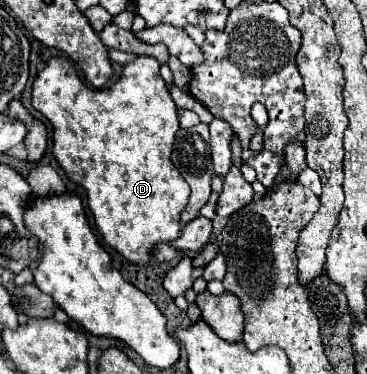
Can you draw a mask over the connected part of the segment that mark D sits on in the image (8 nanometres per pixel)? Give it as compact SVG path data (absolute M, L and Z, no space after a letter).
M140 55L126 63L118 81L106 89L94 89L82 83L68 59L52 57L34 79L32 105L52 123L56 161L70 181L86 189L96 227L110 247L132 263L148 263L158 241L168 243L180 235L180 213L188 203L190 187L170 161L174 135L180 129L178 111L154 57Z

